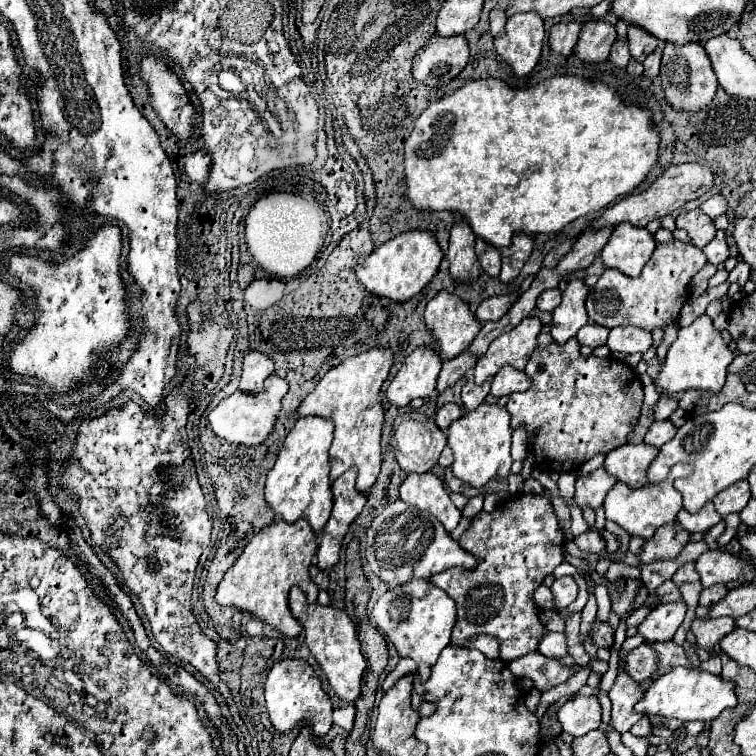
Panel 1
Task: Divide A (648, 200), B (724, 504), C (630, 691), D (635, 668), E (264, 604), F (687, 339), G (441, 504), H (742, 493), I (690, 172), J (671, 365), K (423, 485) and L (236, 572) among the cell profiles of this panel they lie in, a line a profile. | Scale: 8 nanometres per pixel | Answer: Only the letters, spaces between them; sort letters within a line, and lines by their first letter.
A I
B H
C
D
E L
F J
G K

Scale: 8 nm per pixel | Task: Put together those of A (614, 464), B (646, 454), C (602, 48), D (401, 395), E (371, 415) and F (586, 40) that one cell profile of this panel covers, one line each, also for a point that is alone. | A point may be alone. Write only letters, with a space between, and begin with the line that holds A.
A B
C F
D
E

